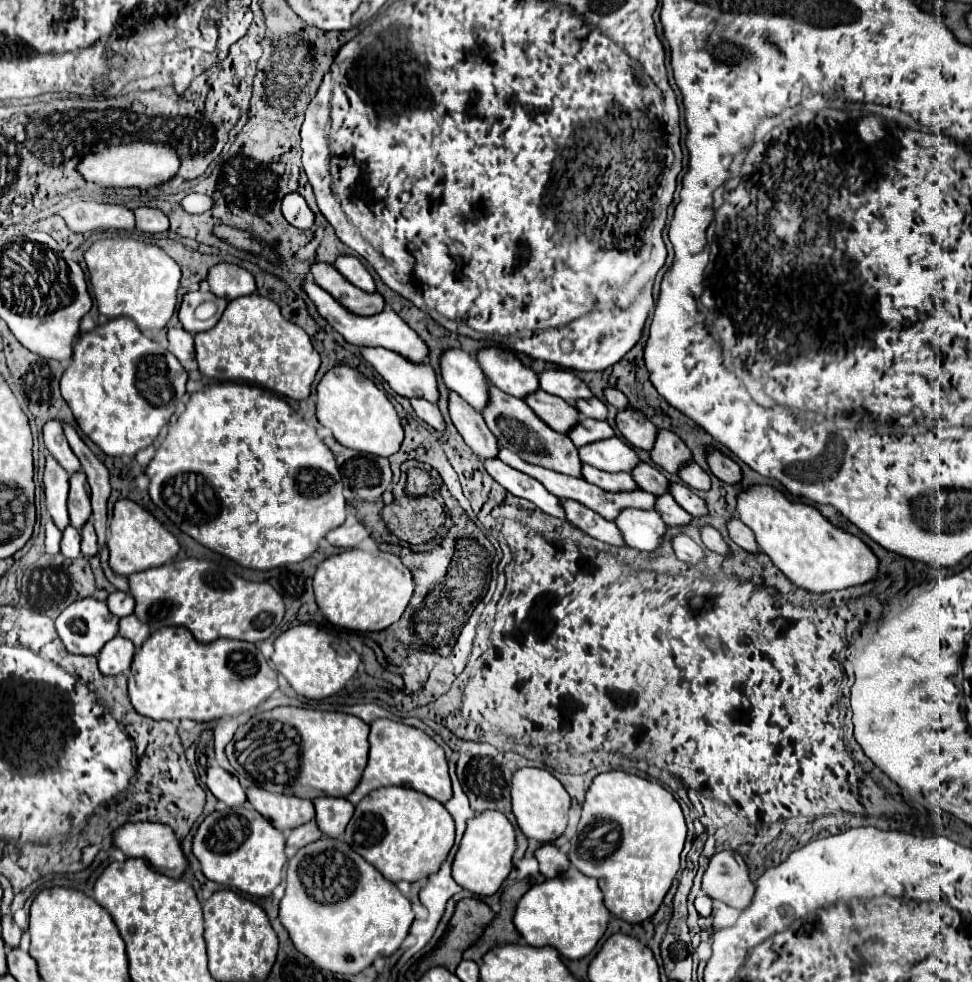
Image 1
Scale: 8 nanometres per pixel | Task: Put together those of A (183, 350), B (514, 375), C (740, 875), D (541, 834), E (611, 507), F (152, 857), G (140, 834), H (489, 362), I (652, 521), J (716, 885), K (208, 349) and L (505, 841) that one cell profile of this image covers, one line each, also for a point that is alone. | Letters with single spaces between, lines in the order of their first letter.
A
B H
C J
D
E
F G
I
K
L

